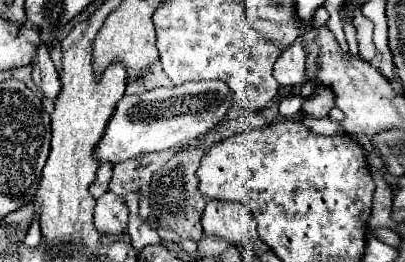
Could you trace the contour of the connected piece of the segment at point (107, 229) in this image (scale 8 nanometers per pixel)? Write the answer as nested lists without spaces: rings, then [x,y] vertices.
[[[105,192],[97,198],[95,206],[95,226],[99,232],[105,234],[121,234],[127,226],[129,210],[125,206],[125,200],[115,196],[113,192]]]

